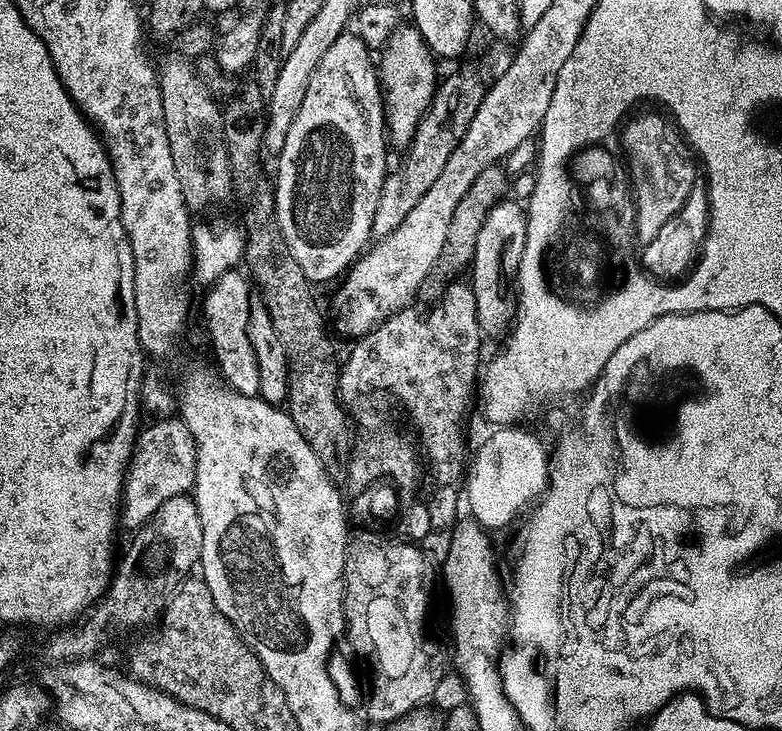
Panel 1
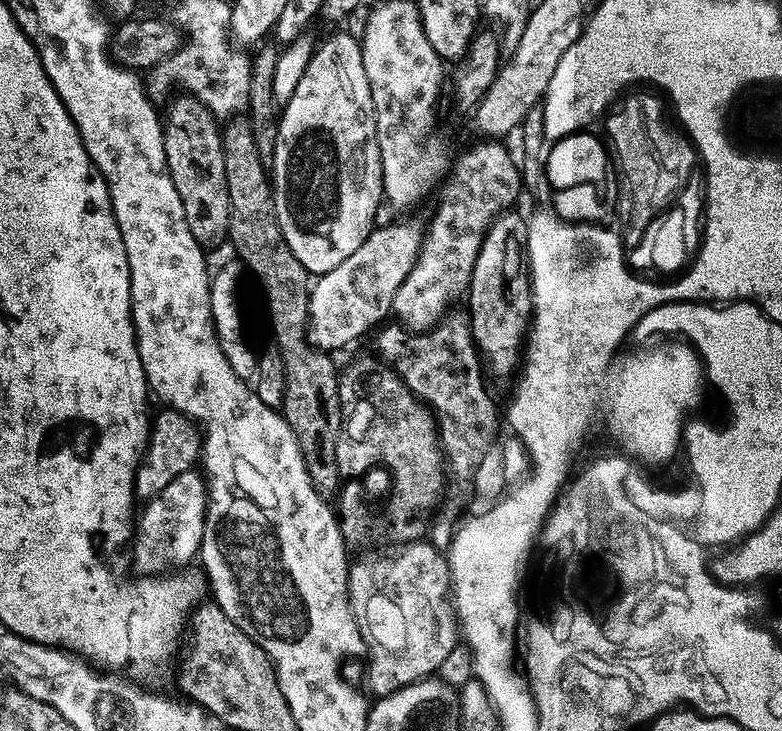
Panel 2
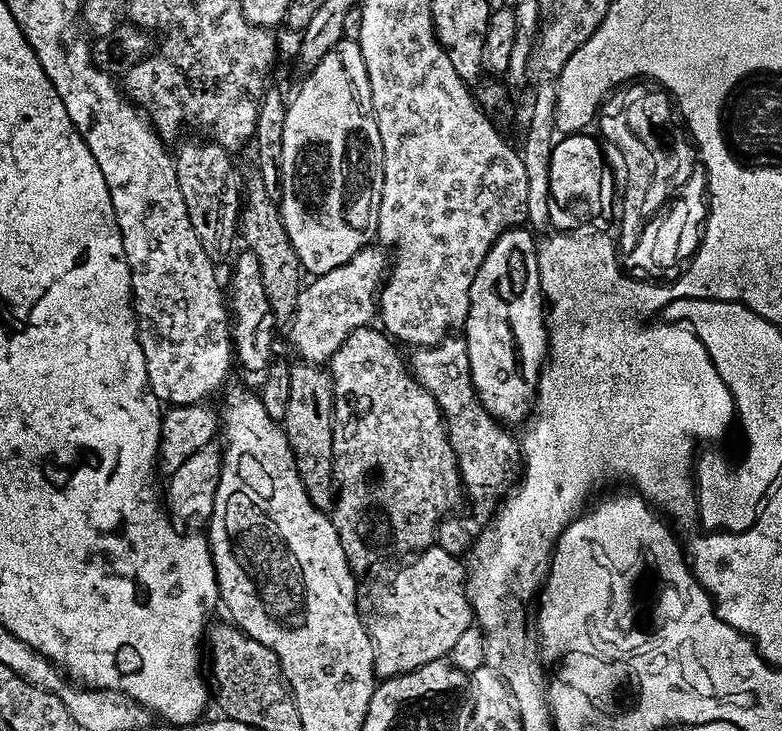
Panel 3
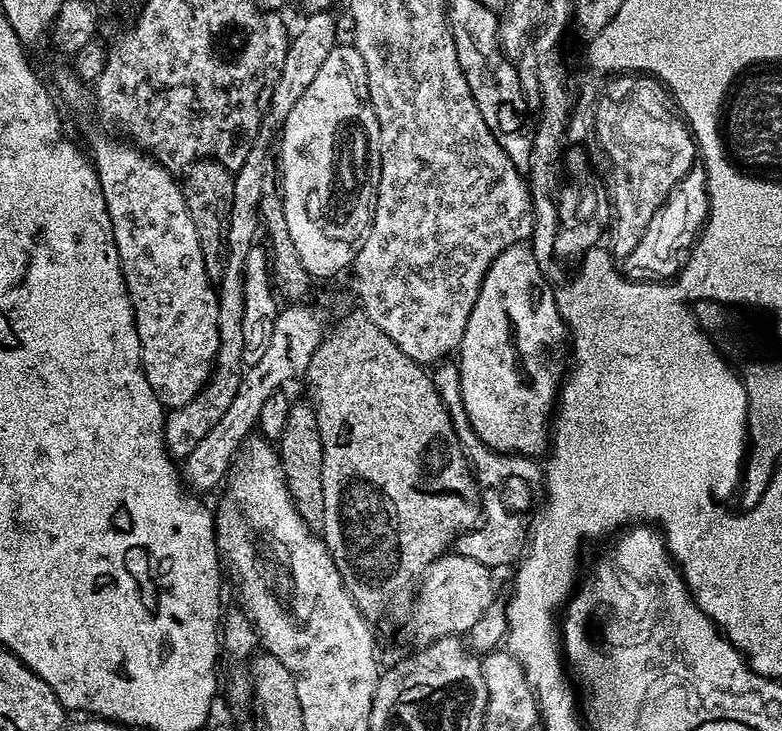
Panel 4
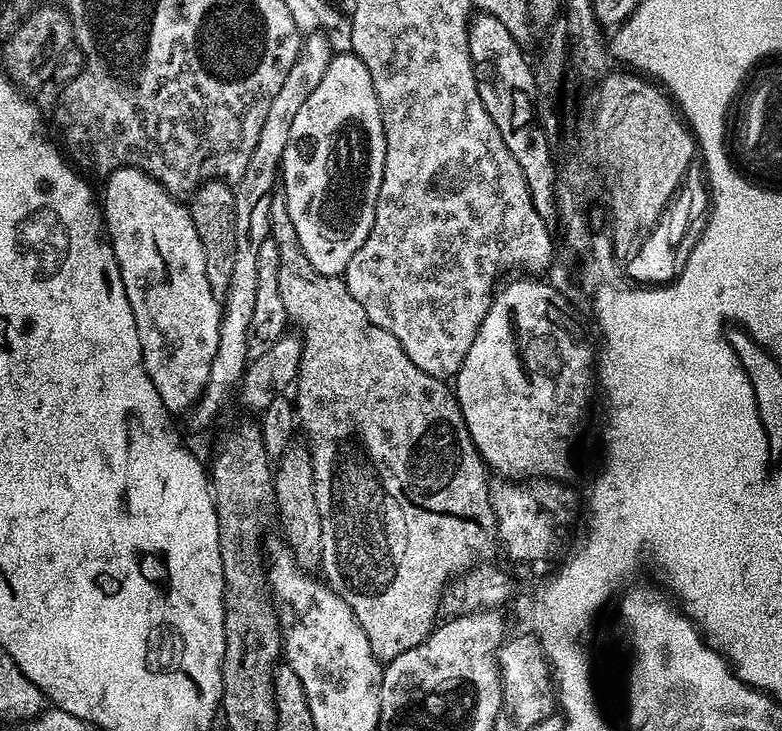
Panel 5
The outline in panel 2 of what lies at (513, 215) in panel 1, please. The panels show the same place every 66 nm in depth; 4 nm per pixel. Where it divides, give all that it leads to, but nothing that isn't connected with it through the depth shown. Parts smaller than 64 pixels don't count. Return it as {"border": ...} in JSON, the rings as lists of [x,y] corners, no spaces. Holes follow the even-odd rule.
{"border":[[[512,215],[497,216],[492,221],[492,227],[484,233],[466,293],[466,312],[470,317],[472,336],[476,339],[481,357],[486,361],[487,371],[496,376],[508,376],[512,371],[513,375],[517,371],[533,315],[530,276],[526,271],[528,224],[522,217]]]}

